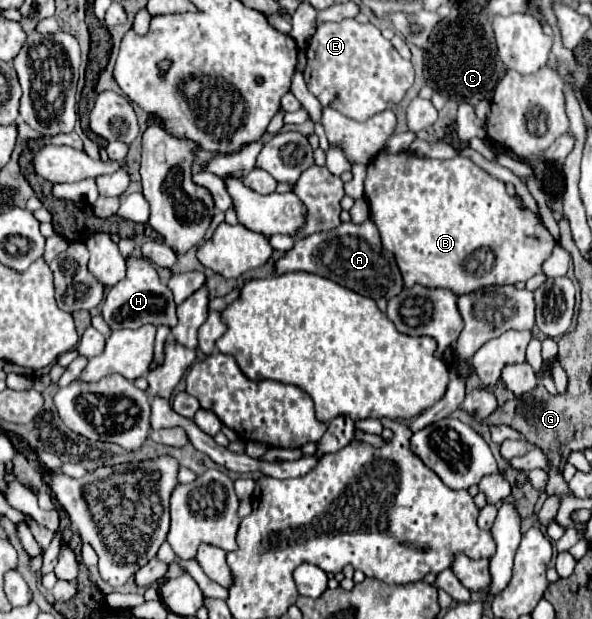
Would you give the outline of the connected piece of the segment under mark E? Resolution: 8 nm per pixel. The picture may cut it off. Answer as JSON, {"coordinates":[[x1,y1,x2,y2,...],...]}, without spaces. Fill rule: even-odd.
{"coordinates":[[343,19,339,23,329,21,317,27,315,35,309,39,307,45,307,67,303,75,309,91,321,101,323,107,333,107,355,121,365,121,371,115,385,111,391,105,397,105,405,97,407,89,413,85,411,61,403,59,391,45,391,41,387,41,375,25,359,23,357,19]]}

